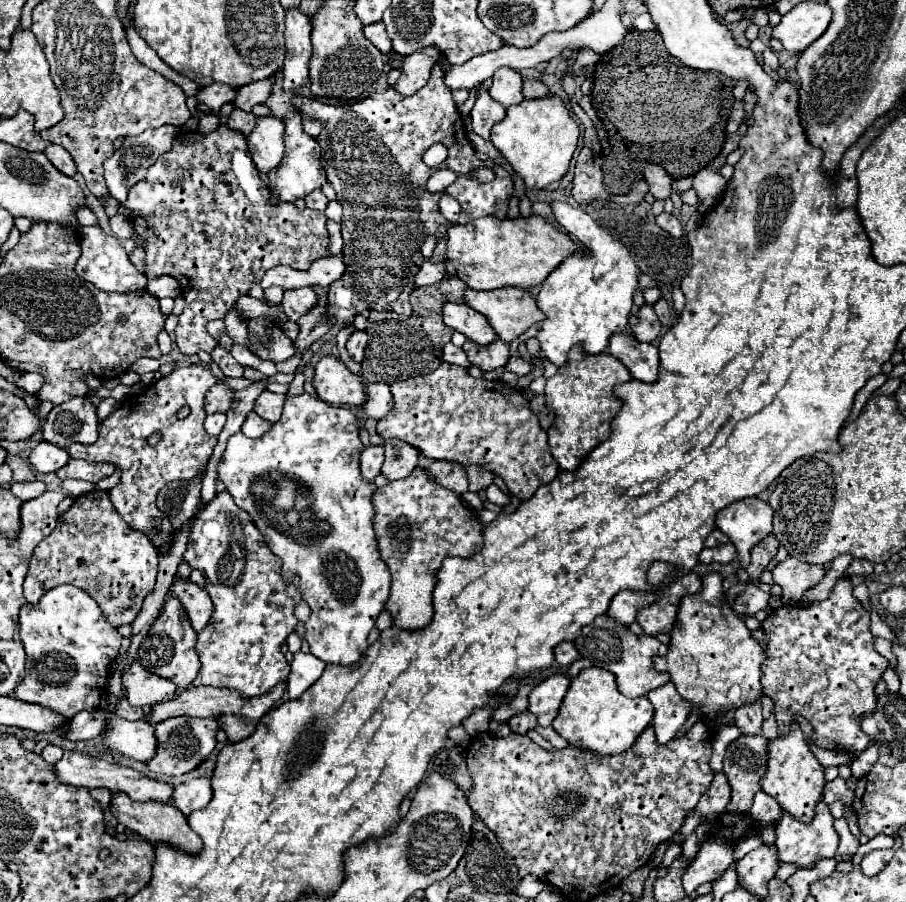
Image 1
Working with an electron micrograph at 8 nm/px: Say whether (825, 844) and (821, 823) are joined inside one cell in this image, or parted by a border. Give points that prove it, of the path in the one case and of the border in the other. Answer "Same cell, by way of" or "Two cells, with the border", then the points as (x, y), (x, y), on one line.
Same cell, by way of (825, 834)

